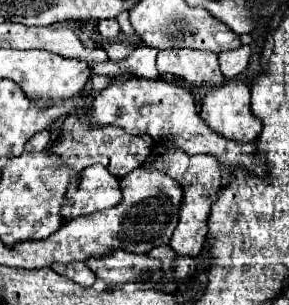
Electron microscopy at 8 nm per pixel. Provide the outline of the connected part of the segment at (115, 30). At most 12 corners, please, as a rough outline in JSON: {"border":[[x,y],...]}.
{"border":[[115,19],[99,21],[103,41],[123,41]]}

